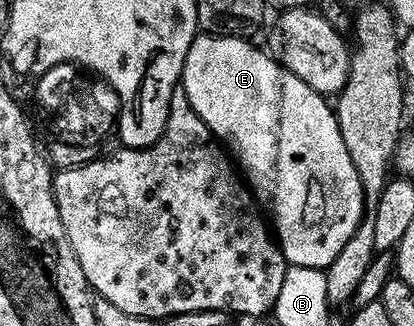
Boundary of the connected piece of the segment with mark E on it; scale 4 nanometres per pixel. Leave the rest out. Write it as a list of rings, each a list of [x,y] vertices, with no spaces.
[[[208,34],[194,36],[191,46],[187,50],[187,58],[183,62],[180,87],[185,89],[187,102],[191,102],[195,114],[199,114],[199,118],[203,118],[203,122],[213,131],[213,135],[217,137],[218,141],[227,145],[228,151],[232,153],[236,163],[243,169],[243,176],[248,187],[257,194],[260,194],[264,188],[269,191],[269,208],[273,211],[271,228],[275,233],[276,243],[279,245],[282,254],[285,255],[286,265],[294,268],[319,268],[324,270],[329,267],[331,262],[335,262],[335,254],[339,254],[339,250],[343,250],[343,246],[347,246],[347,238],[351,238],[351,234],[355,234],[359,222],[367,214],[363,186],[359,182],[355,162],[351,162],[351,154],[347,154],[347,146],[343,146],[343,134],[339,134],[337,114],[331,107],[330,101],[328,104],[325,101],[328,99],[311,86],[307,86],[307,82],[303,82],[303,78],[295,78],[295,74],[291,74],[291,70],[287,70],[282,64],[278,64],[269,55],[268,51],[261,49],[260,52],[255,45],[249,43],[253,42],[239,36],[210,36]]]

